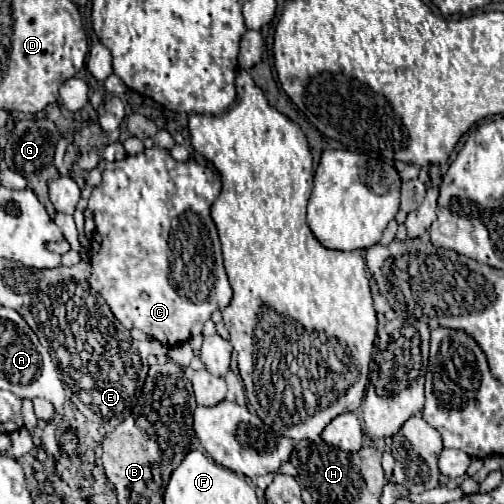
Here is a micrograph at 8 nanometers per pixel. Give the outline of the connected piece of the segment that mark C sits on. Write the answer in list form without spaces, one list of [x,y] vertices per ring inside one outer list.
[[[157,146],[143,150],[141,154],[135,156],[127,156],[119,162],[101,162],[99,170],[103,174],[103,182],[99,186],[93,188],[91,198],[89,198],[89,210],[93,212],[93,220],[95,220],[95,234],[91,238],[91,250],[89,250],[89,262],[91,262],[91,278],[89,278],[89,286],[93,290],[97,290],[103,300],[109,304],[111,312],[115,314],[115,318],[125,326],[125,328],[139,328],[141,332],[145,332],[147,336],[159,340],[163,346],[175,346],[181,342],[191,340],[193,336],[203,332],[203,324],[211,318],[213,310],[219,308],[217,302],[217,278],[221,278],[221,310],[229,304],[231,300],[231,286],[227,282],[227,274],[223,268],[223,258],[221,258],[221,246],[219,246],[219,238],[217,238],[217,230],[215,224],[209,216],[209,208],[215,202],[215,198],[221,192],[221,182],[217,178],[217,174],[207,168],[207,166],[199,166],[195,160],[187,160],[187,162],[177,162],[169,156],[167,150],[161,150]]]

